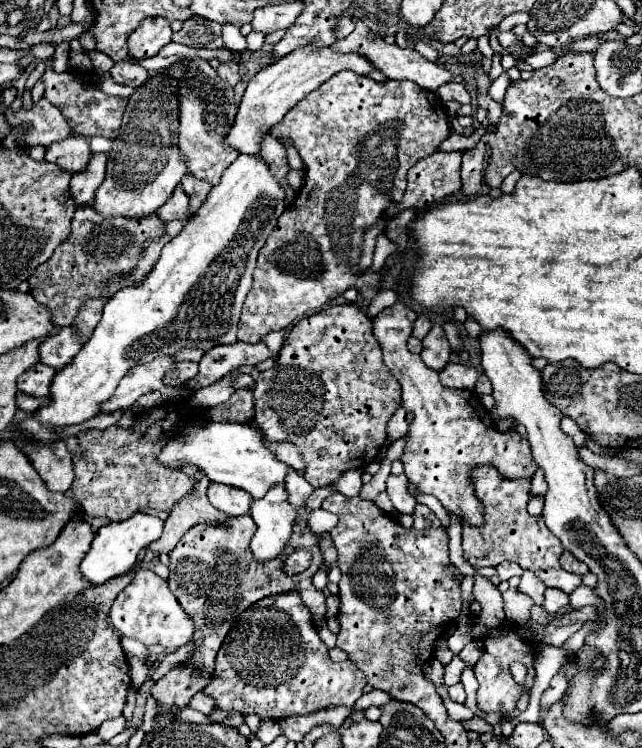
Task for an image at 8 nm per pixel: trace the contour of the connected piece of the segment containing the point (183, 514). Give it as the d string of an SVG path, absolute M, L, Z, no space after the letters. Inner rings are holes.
M201 477L195 481L195 487L191 489L189 495L185 495L175 507L173 513L169 513L163 535L159 541L149 545L151 553L171 553L183 533L197 525L199 521L213 521L213 523L225 523L227 515L219 513L213 505L208 502L207 487L209 481L207 477Z

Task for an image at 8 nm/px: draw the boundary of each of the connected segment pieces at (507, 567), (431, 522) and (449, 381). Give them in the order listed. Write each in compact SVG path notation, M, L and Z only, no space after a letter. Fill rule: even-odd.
M505 561L505 563L501 563L499 567L497 567L497 573L499 573L499 577L503 579L503 581L509 581L511 577L515 577L515 575L523 575L523 569L517 565L517 563L509 563L509 561Z
M417 505L413 513L413 527L415 529L425 529L425 527L441 527L441 521L431 513L429 507Z
M449 363L443 373L439 373L441 385L451 387L451 389L473 389L479 373L465 365L465 363Z

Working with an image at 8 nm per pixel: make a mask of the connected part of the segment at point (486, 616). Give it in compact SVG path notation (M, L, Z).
M477 575L473 585L475 601L481 603L481 615L477 617L477 623L473 625L473 637L483 637L485 629L497 627L503 623L503 597L501 591L489 583L489 579Z

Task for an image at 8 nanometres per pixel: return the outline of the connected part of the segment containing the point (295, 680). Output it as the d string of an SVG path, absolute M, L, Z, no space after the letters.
M283 593L281 597L267 597L263 601L257 601L239 615L217 653L215 677L203 693L215 699L215 705L223 711L239 711L241 715L255 713L261 721L279 721L283 717L309 715L337 705L353 707L355 701L363 695L365 685L367 677L363 677L363 673L359 673L351 661L335 663L329 659L327 645L319 639L313 617L301 603L301 597L297 593Z

